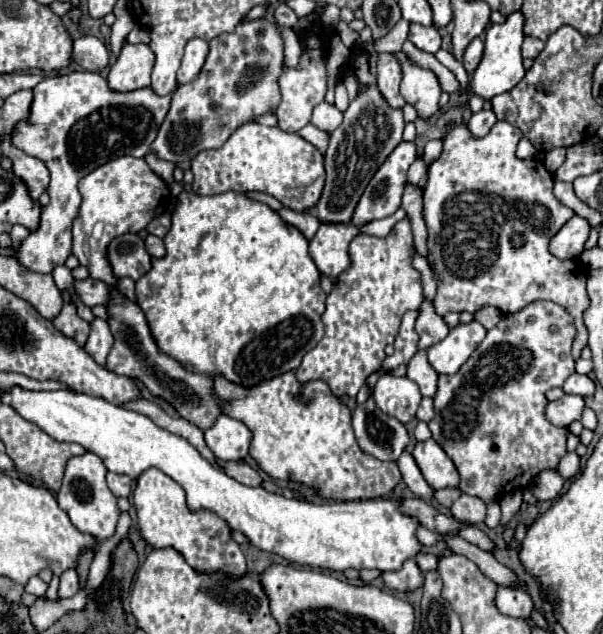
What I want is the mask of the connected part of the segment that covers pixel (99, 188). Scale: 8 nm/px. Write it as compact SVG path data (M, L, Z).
M123 155L85 175L79 181L79 193L83 195L83 203L73 221L73 255L89 269L93 279L113 285L117 279L107 261L103 261L103 249L107 249L113 237L121 233L139 233L157 215L165 213L171 203L171 191L167 183L149 169L145 159Z

